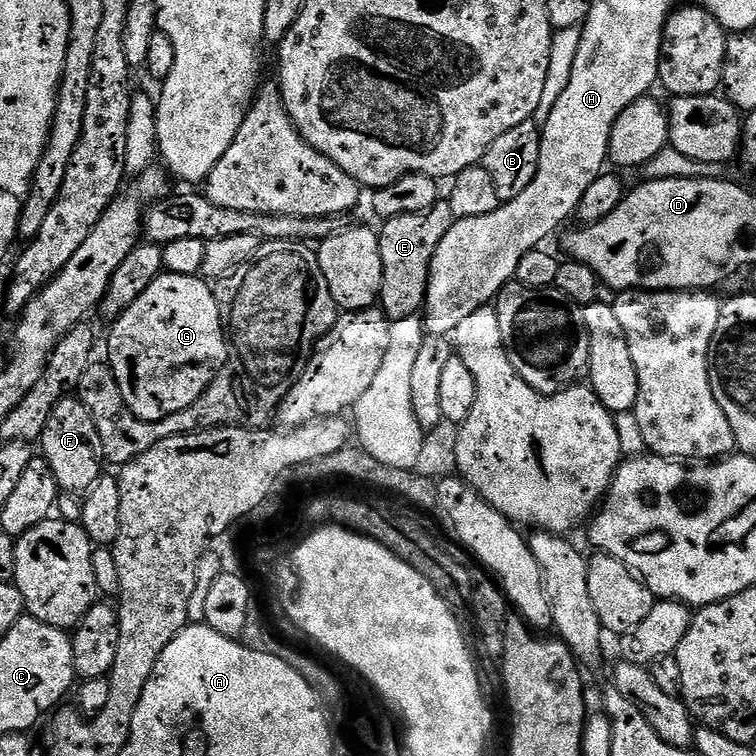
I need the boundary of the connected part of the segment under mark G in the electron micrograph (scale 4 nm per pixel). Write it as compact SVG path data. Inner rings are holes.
M164 272L146 286L142 298L138 298L130 310L123 312L111 328L106 363L118 382L118 390L122 390L126 406L139 420L146 422L158 422L198 402L228 360L230 349L224 334L224 323L220 320L216 294L209 281L200 276Z

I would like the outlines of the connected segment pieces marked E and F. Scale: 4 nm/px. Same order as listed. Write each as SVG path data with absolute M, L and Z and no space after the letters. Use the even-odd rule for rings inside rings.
M440 199L422 214L402 214L402 218L383 221L379 229L382 250L382 290L378 301L389 321L420 316L428 293L430 266L438 250L438 242L446 238L454 217L447 199Z
M65 398L58 402L58 406L54 406L54 414L50 414L50 422L46 422L46 430L40 435L38 448L50 470L54 470L54 478L61 492L88 492L102 475L102 453L94 418L78 398Z

